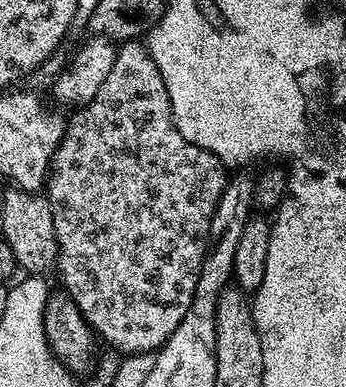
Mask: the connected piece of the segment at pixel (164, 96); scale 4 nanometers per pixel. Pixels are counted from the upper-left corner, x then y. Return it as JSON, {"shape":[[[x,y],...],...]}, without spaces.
{"shape":[[[131,40],[121,43],[117,51],[112,72],[108,72],[108,80],[104,80],[100,92],[96,92],[94,99],[79,109],[82,111],[74,119],[71,117],[67,121],[66,131],[50,164],[44,194],[50,199],[52,208],[58,245],[56,270],[62,273],[62,282],[66,285],[65,293],[78,305],[80,312],[86,317],[86,323],[99,339],[104,338],[110,345],[122,350],[123,355],[149,354],[161,350],[163,344],[172,336],[172,332],[176,332],[176,324],[184,320],[188,304],[192,304],[192,296],[196,292],[196,280],[200,276],[200,268],[206,255],[206,246],[210,243],[212,212],[216,212],[216,204],[226,187],[228,173],[226,174],[227,167],[221,158],[180,136],[174,123],[168,88],[164,84],[161,72],[158,71],[158,66],[152,60],[149,49],[141,41]]]}

